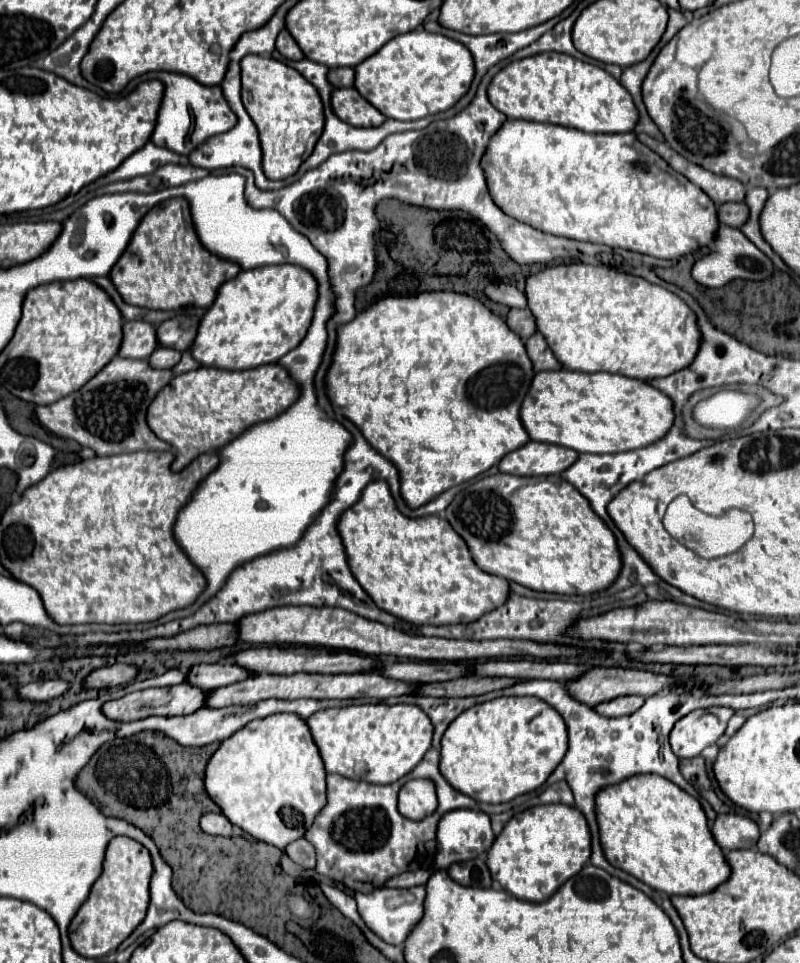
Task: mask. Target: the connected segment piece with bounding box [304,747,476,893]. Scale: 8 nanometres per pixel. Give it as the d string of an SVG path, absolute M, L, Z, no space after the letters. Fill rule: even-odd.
M432 747L426 751L422 763L418 763L418 767L406 775L406 779L432 779L436 785L438 807L422 821L410 821L398 813L396 803L402 783L370 785L362 781L350 781L340 775L328 775L326 805L304 835L316 849L315 871L336 883L342 883L354 893L370 893L382 887L384 881L394 875L421 869L427 855L425 843L436 837L436 827L442 815L452 809L472 809L476 805L474 799L450 787L450 783L440 775L438 763L440 753Z

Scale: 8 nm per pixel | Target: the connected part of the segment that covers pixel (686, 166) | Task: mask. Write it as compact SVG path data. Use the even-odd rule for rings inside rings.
M636 133L636 137L650 147L654 153L658 153L674 171L682 173L688 181L692 181L696 187L700 187L702 191L706 191L706 195L718 205L718 203L726 203L726 201L744 201L746 189L742 183L738 183L732 177L726 175L716 175L712 171L706 171L686 159L682 159L682 155L678 155L676 151L672 151L672 147L668 147L662 141L656 141L652 137L648 137L646 133Z

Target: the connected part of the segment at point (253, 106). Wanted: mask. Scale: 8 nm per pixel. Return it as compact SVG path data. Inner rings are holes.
M246 55L240 61L240 77L242 77L242 103L258 127L260 147L262 147L262 171L268 179L286 179L298 171L306 155L314 149L318 135L322 133L322 101L318 99L318 91L314 91L312 83L306 83L298 71L292 67L260 55Z

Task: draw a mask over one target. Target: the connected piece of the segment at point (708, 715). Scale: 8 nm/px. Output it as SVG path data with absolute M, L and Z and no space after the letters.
M728 707L696 709L682 719L670 731L670 747L676 757L698 757L704 747L714 745L726 731L728 719L734 715Z

